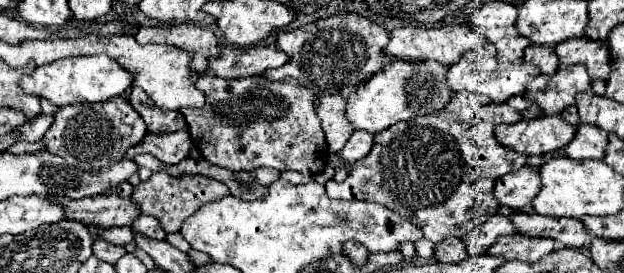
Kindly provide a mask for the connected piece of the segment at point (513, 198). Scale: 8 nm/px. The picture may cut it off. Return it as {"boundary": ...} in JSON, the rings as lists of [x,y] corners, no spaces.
{"boundary":[[[521,167],[519,171],[511,171],[499,177],[495,181],[493,193],[499,205],[507,205],[515,211],[521,211],[533,201],[539,189],[541,181],[537,179],[537,167]]]}

